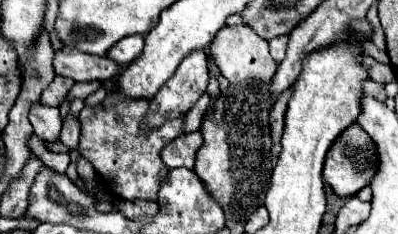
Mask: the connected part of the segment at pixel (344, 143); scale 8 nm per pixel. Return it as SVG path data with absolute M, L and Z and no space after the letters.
M354 123L328 149L322 175L338 197L352 197L362 187L370 185L370 181L378 171L378 165L380 165L380 159L376 153L376 143L368 137L368 133L364 133L364 129L360 129L358 123Z

